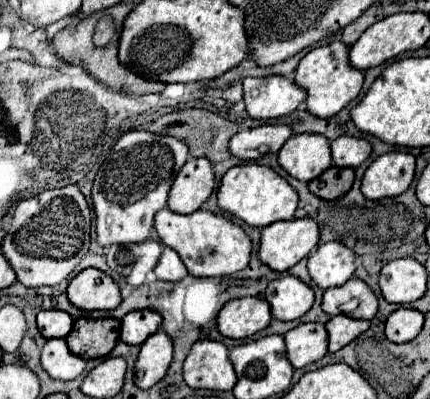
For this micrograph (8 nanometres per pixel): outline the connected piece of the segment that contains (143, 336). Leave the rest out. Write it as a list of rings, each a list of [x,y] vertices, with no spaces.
[[[152,309],[132,311],[122,319],[120,339],[128,345],[142,345],[150,335],[158,331],[162,325],[162,317]]]

